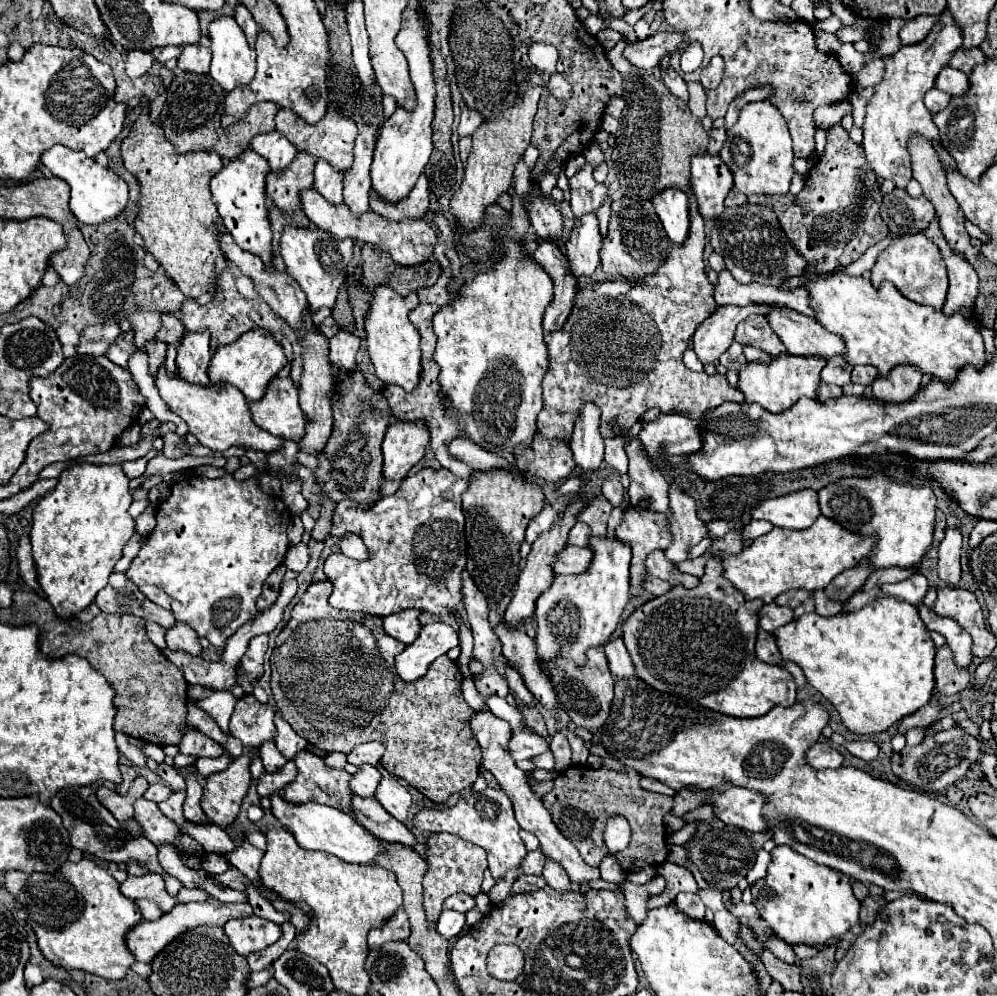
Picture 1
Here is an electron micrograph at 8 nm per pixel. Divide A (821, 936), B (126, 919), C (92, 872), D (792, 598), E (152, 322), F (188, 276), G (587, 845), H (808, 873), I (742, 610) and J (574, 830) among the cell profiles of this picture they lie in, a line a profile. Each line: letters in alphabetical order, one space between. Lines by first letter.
A H
B C
D
E
F
G J
I

